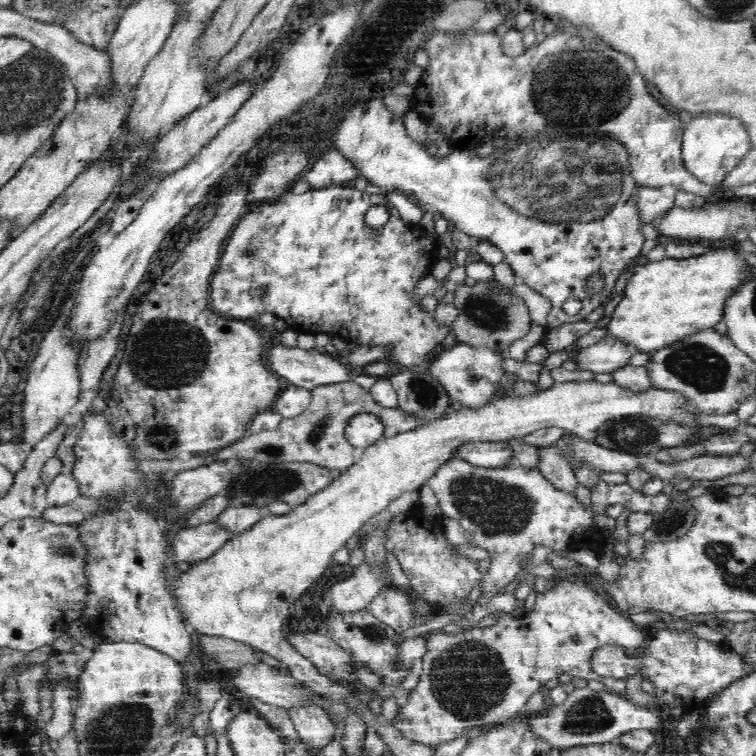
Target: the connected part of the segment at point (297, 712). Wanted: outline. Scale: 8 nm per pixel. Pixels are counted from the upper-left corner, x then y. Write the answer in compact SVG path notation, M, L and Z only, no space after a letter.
M317 706L288 710L300 740L311 748L320 750L330 746L336 738L336 728Z

